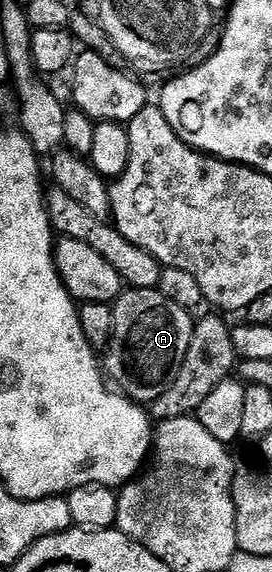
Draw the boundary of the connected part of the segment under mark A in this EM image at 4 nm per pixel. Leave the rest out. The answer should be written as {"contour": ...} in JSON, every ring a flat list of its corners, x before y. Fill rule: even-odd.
{"contour":[[126,288,121,296,113,302,113,334,109,346,103,351,103,372,110,382,125,396,138,403,151,403,175,383,175,375,179,375,179,367,183,367,183,359,187,355,187,347,191,347,191,335,195,317,192,312,179,303,171,303,167,295,158,289]]}

